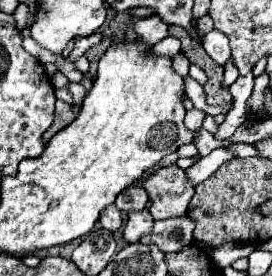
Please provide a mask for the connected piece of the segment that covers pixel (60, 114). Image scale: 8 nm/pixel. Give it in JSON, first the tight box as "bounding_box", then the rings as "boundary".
{"bounding_box":[43,100,75,144],"boundary":[[[57,100],[57,104],[55,104],[55,120],[53,120],[53,124],[49,126],[49,130],[43,134],[43,142],[47,144],[47,142],[49,142],[61,128],[65,128],[71,120],[75,120],[73,108],[71,108],[67,102]]]}

